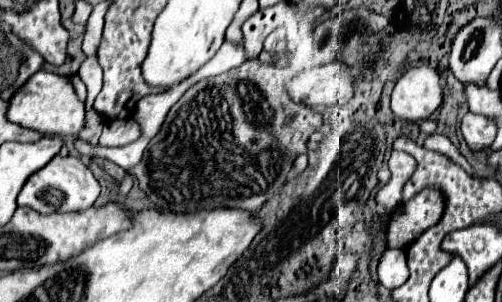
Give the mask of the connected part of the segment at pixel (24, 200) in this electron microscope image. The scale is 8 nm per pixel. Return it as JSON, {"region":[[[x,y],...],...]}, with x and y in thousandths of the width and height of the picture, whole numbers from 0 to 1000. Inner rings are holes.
{"region":[[[110,513],[82,566],[66,573],[54,593],[50,619],[38,639],[34,672],[54,679],[86,712],[102,712],[102,705],[118,705],[118,699],[165,699],[189,672],[189,659],[197,652],[197,632],[201,632],[201,619],[193,606],[189,579],[157,520]]]}

